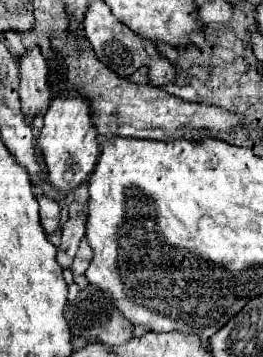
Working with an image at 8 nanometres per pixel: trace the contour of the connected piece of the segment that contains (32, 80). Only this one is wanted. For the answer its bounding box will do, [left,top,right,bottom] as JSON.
[20,49,50,125]

